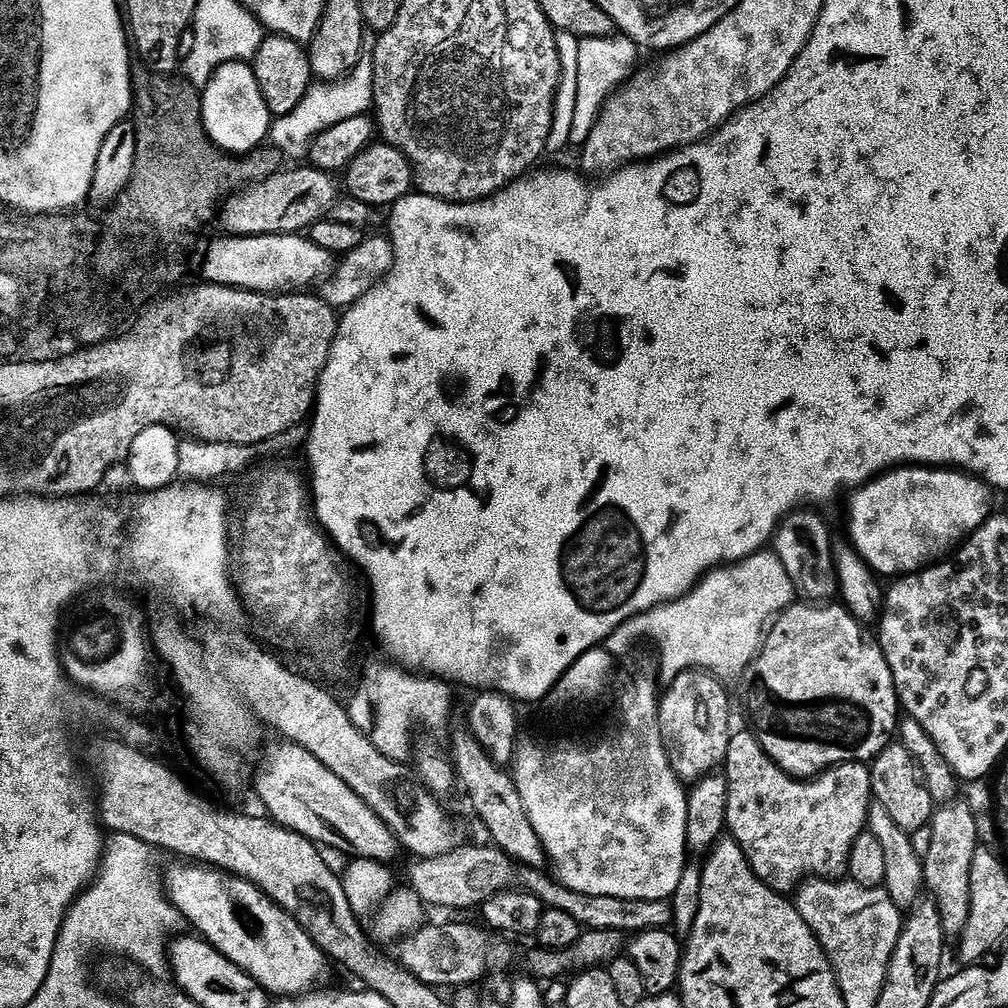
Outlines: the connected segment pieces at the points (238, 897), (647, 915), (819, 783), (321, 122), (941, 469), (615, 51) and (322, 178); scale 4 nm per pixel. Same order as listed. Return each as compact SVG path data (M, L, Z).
M184 866L180 873L173 878L172 881L167 881L166 888L170 893L170 899L173 904L177 905L188 920L193 924L195 931L199 933L203 939L207 940L208 943L213 944L226 958L230 958L230 962L234 962L238 965L243 972L250 973L259 982L264 991L271 994L276 998L297 998L302 997L307 993L311 993L313 989L317 987L315 985L327 974L328 968L330 969L330 961L327 956L324 955L324 951L316 945L310 938L310 934L306 934L306 930L302 930L302 926L297 920L294 919L289 912L283 912L280 907L276 905L270 897L264 893L261 888L257 888L256 885L251 884L249 880L244 880L240 876L231 875L223 870L217 870L211 866Z
M460 844L448 855L428 860L419 859L414 863L416 864L410 870L409 885L421 903L429 907L432 905L446 908L472 908L474 906L478 908L497 893L515 888L534 895L541 900L543 907L562 910L566 914L570 914L582 926L589 929L618 929L625 934L638 934L651 929L665 929L672 923L673 910L668 900L620 899L604 895L578 894L577 891L572 891L560 883L555 877L546 876L546 872L541 869L528 868L523 864L517 864L504 851L492 844L486 844L486 846Z
M751 731L732 732L726 761L728 777L727 831L743 850L752 873L775 892L788 894L805 878L840 878L847 873L850 850L868 826L868 809L874 803L872 774L864 762L838 764L815 778L793 778L766 753Z
M357 66L343 78L331 82L313 83L302 98L302 102L298 102L298 106L294 106L290 114L279 117L273 123L270 133L271 143L279 147L285 157L303 157L309 150L310 142L323 131L330 130L331 127L347 119L365 115L373 107L374 93L372 77L362 69L363 67Z
M901 466L889 470L853 495L856 497L852 500L852 513L848 516L848 528L852 531L851 547L859 552L860 559L868 563L877 577L899 578L919 572L943 561L988 521L994 512L992 495L994 492L989 485L963 470L949 470L944 466Z
M621 34L581 39L578 58L578 98L574 102L574 123L570 125L570 145L582 146L590 138L590 130L594 130L596 119L604 109L605 100L637 67L636 54L636 43Z
M304 166L281 170L260 183L246 186L227 197L226 214L234 218L233 235L265 236L270 233L298 234L321 219L338 198L333 178L327 171Z

